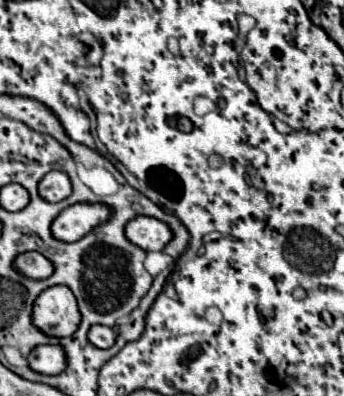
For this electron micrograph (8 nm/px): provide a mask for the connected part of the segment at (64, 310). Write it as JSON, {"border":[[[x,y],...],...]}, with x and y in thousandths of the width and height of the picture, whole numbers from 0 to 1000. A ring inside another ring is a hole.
{"border":[[[160,720],[125,735],[96,775],[96,816],[137,846],[212,846],[235,816],[235,790],[212,735],[189,720]]]}

